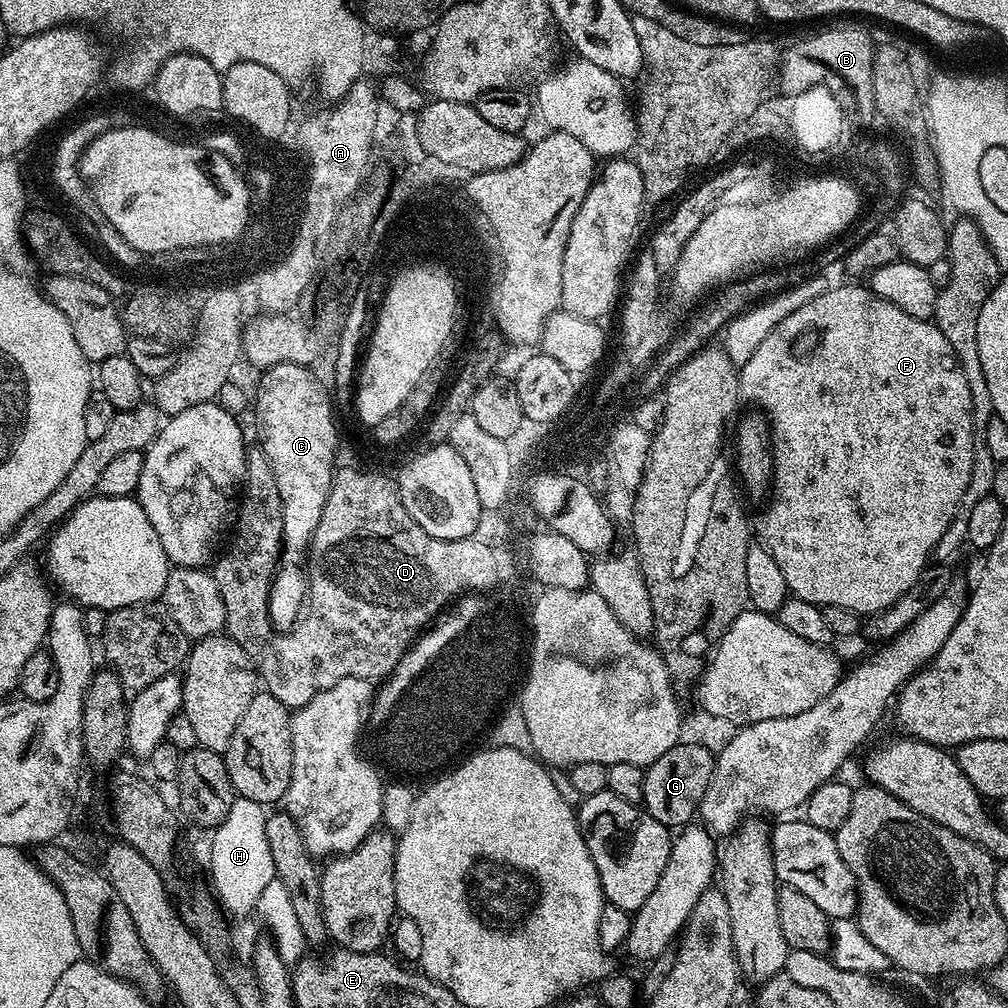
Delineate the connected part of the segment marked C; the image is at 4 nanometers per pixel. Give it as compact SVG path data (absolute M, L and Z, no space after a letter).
M279 364L267 369L264 376L254 388L254 412L260 419L260 440L264 456L270 462L270 470L274 474L274 482L278 482L278 494L282 498L282 518L284 519L284 539L287 541L280 550L280 563L276 575L272 577L272 589L268 592L268 617L272 619L272 627L287 630L301 623L302 613L310 591L310 576L306 565L310 560L309 541L314 530L318 530L318 522L322 518L322 510L328 501L332 489L332 478L337 469L336 454L336 416L332 413L334 396L329 385L310 374L304 364Z

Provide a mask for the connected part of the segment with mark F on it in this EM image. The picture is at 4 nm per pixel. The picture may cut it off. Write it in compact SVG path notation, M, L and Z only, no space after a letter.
M848 283L852 284L844 284L841 288L836 288L836 286L829 287L828 291L822 293L818 298L806 302L806 306L798 306L798 310L794 310L794 314L790 314L790 318L782 318L782 322L778 322L778 326L774 326L774 330L770 330L770 334L766 334L762 346L758 346L758 350L754 350L754 354L750 354L750 362L739 365L738 375L740 377L740 400L744 402L749 400L752 406L755 406L760 412L767 415L768 422L771 425L772 479L770 497L772 496L772 505L769 506L768 513L764 516L764 537L762 537L762 543L768 549L768 553L774 558L774 562L778 562L782 574L786 574L786 586L789 593L795 599L802 602L810 602L811 604L819 604L823 609L830 606L842 606L842 610L855 612L861 618L871 618L877 613L884 612L894 606L911 587L921 583L920 575L929 566L932 560L932 551L936 549L938 540L942 538L942 534L946 534L950 522L956 517L956 511L959 510L962 498L966 494L966 486L970 486L970 474L974 470L974 462L976 461L978 436L977 433L976 436L972 433L974 421L972 418L970 386L966 382L966 374L962 370L962 366L958 362L950 342L946 342L946 334L942 334L942 330L938 330L938 326L932 320L910 318L910 314L898 310L898 306L873 296L867 287L861 286L859 288L856 285L859 283Z

